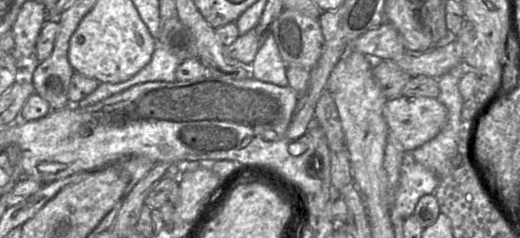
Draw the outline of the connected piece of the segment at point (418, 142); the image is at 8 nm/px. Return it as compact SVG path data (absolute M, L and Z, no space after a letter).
M401 95L386 100L383 116L388 127L389 138L395 140L404 152L411 152L439 134L447 123L448 110L437 98Z

